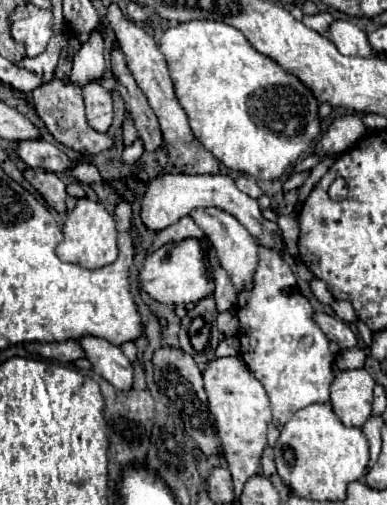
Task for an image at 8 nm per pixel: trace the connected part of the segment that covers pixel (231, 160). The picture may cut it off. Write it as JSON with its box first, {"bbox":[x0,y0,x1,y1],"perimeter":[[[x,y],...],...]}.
{"bbox":[158,21,320,181],"perimeter":[[[222,21],[176,23],[162,33],[158,47],[168,61],[176,97],[188,115],[194,137],[228,169],[244,171],[264,181],[278,179],[320,133],[318,101],[312,91],[298,77],[282,71],[272,59],[258,53],[238,29]]]}

